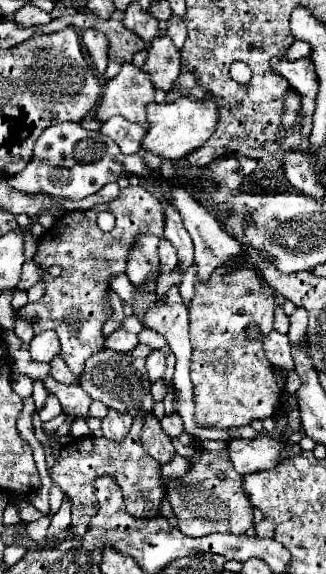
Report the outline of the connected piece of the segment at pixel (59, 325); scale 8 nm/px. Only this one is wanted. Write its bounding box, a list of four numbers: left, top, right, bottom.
[16,186,164,378]

